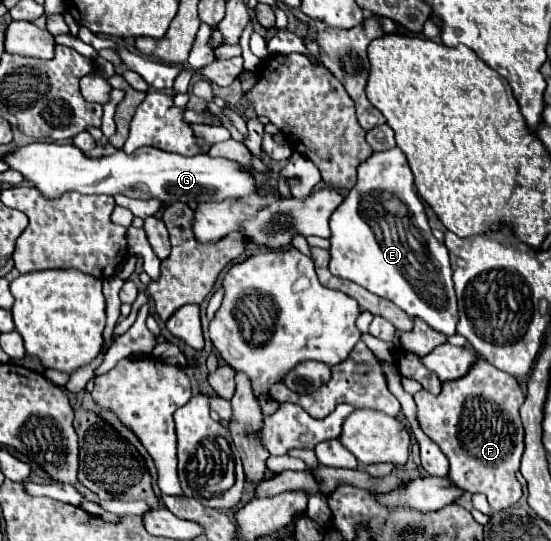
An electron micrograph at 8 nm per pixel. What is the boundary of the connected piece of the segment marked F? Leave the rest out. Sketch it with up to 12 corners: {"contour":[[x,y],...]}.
{"contour":[[485,359],[413,399],[449,479],[515,505],[519,383]]}

